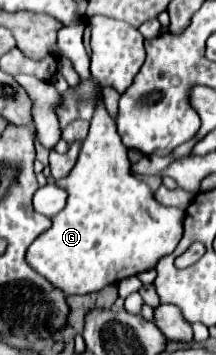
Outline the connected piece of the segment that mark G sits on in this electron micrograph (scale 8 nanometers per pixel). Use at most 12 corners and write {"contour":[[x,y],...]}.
{"contour":[[100,103],[28,263],[66,295],[152,269],[184,235]]}

